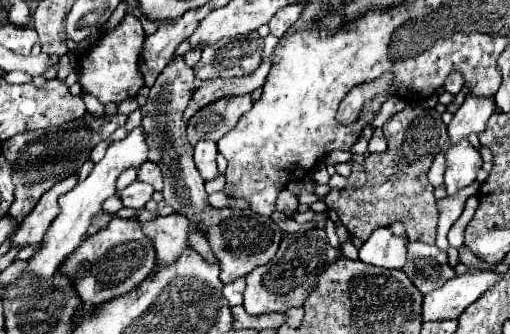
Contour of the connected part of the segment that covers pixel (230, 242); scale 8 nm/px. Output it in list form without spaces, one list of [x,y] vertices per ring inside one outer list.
[[[176,58],[172,60],[166,70],[158,76],[156,84],[152,86],[150,90],[150,98],[148,98],[148,104],[142,106],[142,114],[144,114],[144,134],[146,134],[146,144],[148,144],[148,160],[158,164],[160,170],[162,170],[162,176],[164,176],[164,202],[176,212],[176,214],[184,214],[188,220],[192,220],[194,224],[198,222],[200,228],[204,230],[206,234],[206,240],[214,252],[214,256],[218,258],[220,262],[220,280],[224,284],[228,282],[234,282],[236,278],[240,276],[246,276],[250,274],[256,266],[262,266],[266,262],[270,262],[270,258],[274,258],[276,250],[278,250],[278,244],[282,240],[282,230],[278,228],[278,224],[272,220],[272,218],[262,218],[260,214],[252,212],[252,210],[238,210],[238,208],[212,208],[208,204],[208,194],[204,190],[204,180],[202,176],[198,174],[196,166],[194,166],[194,160],[192,160],[192,146],[188,144],[186,140],[186,124],[182,122],[182,112],[184,108],[188,106],[190,102],[190,90],[194,88],[194,72],[192,68],[188,68],[184,64],[182,58]]]

